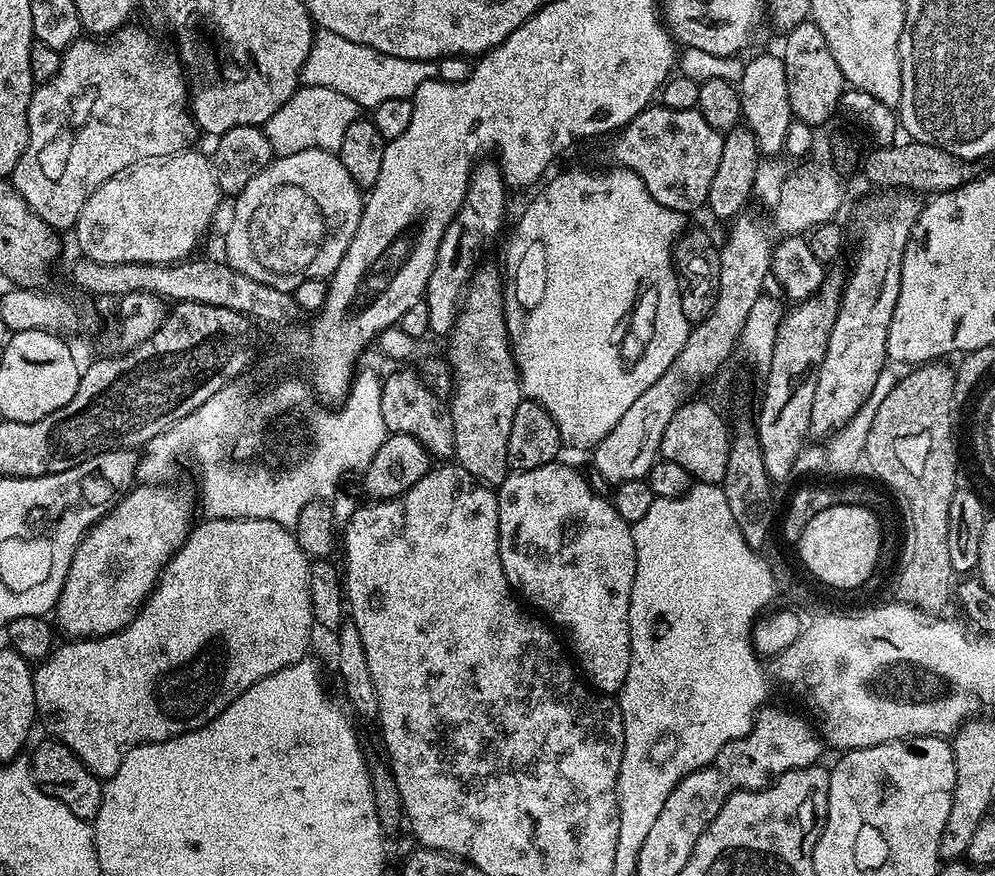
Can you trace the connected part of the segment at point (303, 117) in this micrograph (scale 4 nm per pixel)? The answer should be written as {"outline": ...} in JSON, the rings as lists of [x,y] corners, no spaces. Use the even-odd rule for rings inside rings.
{"outline":[[[302,86],[263,125],[273,153],[289,156],[301,150],[339,151],[343,135],[352,121],[359,119],[360,108],[352,99],[330,87]]]}

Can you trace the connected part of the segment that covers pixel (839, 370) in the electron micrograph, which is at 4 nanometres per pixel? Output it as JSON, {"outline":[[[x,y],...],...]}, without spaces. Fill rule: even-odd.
{"outline":[[[884,190],[876,195],[880,196],[872,196],[869,200],[862,201],[860,209],[856,212],[856,253],[852,256],[852,273],[849,271],[844,281],[844,293],[840,299],[836,321],[830,330],[830,342],[816,372],[817,382],[809,426],[809,431],[814,436],[816,434],[826,438],[844,428],[873,392],[874,384],[886,368],[886,338],[890,330],[890,318],[894,314],[894,306],[900,293],[900,267],[908,239],[914,230],[916,219],[920,216],[922,204],[907,190]]]}

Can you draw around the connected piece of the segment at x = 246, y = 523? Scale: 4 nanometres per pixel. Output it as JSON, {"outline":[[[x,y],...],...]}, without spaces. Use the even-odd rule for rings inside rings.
{"outline":[[[211,518],[197,523],[189,531],[180,549],[171,556],[160,574],[160,579],[151,596],[144,601],[140,612],[122,630],[112,632],[108,636],[89,636],[87,638],[72,638],[55,649],[35,665],[34,698],[39,719],[49,728],[55,739],[61,740],[67,748],[78,757],[88,769],[101,778],[114,775],[118,766],[122,766],[122,758],[129,748],[140,744],[162,742],[174,738],[178,734],[186,734],[190,730],[198,730],[206,722],[210,722],[238,694],[250,690],[254,682],[290,666],[294,662],[305,659],[309,655],[308,643],[312,640],[312,603],[310,602],[310,558],[298,546],[295,535],[278,522],[269,520],[213,520]]]}

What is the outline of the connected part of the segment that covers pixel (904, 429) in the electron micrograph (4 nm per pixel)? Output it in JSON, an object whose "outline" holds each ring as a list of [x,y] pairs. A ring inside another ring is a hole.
{"outline":[[[929,362],[913,367],[878,402],[870,434],[866,434],[863,459],[890,493],[902,521],[904,549],[900,552],[900,569],[896,572],[895,599],[925,614],[940,614],[954,596],[954,573],[950,566],[950,524],[947,515],[948,495],[952,491],[952,440],[949,436],[949,399],[956,396],[956,373],[944,362]]]}

